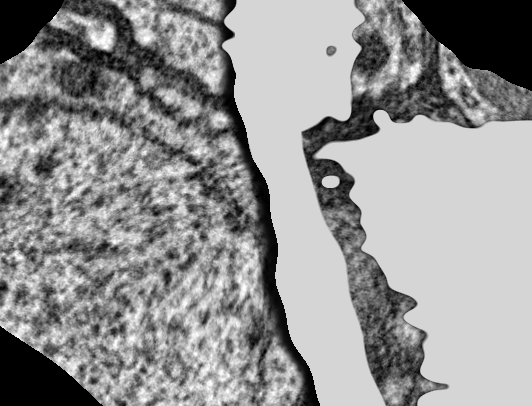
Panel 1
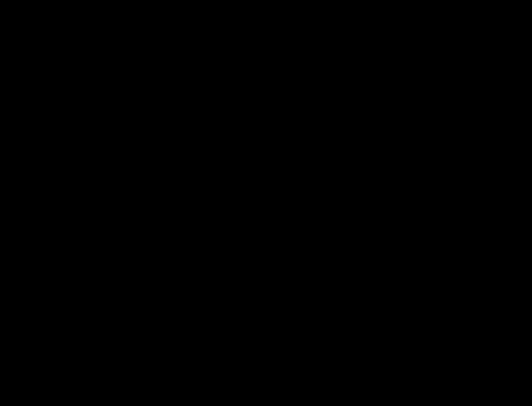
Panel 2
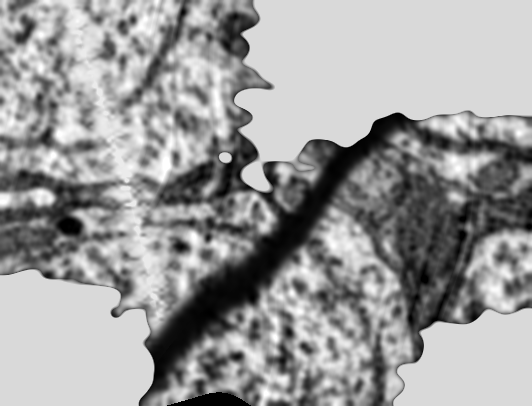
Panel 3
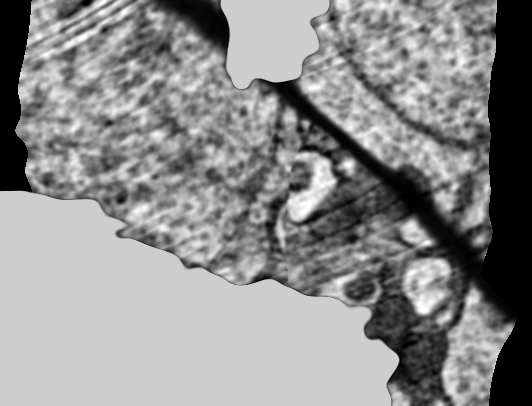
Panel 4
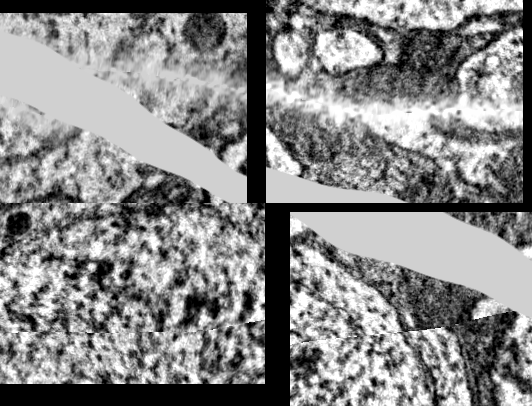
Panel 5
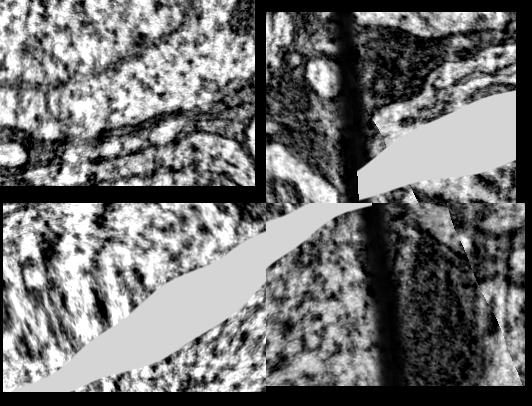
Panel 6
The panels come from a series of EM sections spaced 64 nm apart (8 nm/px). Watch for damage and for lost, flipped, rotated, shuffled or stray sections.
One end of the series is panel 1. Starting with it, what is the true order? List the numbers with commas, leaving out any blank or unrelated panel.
1, 6, 4, 3, 5

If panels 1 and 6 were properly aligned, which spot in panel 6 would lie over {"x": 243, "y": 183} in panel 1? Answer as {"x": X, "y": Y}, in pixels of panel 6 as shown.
{"x": 248, "y": 175}

